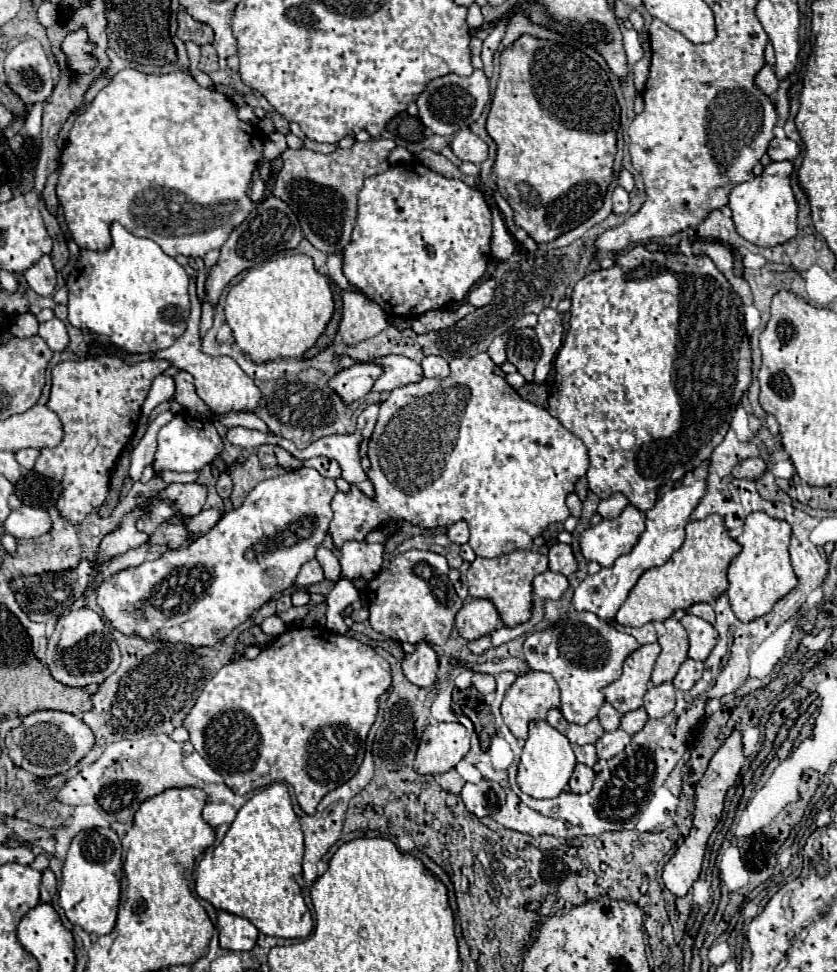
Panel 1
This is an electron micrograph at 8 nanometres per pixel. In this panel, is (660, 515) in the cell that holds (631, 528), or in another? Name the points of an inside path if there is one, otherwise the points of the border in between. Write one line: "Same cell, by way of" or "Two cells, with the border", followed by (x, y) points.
Two cells, with the border (602, 567), (610, 568), (617, 558), (631, 553), (631, 550), (637, 545), (641, 534), (645, 531), (645, 513)

